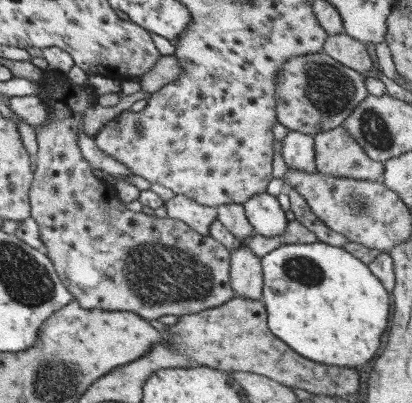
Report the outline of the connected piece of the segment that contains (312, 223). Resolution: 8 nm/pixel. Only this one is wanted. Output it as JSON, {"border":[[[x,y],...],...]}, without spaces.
{"border":[[[284,187],[283,191],[289,196],[290,210],[294,214],[294,220],[301,223],[307,230],[311,231],[319,242],[329,246],[341,247],[347,244],[345,235],[341,235],[325,226],[314,214],[307,201],[301,195],[291,189]]]}

